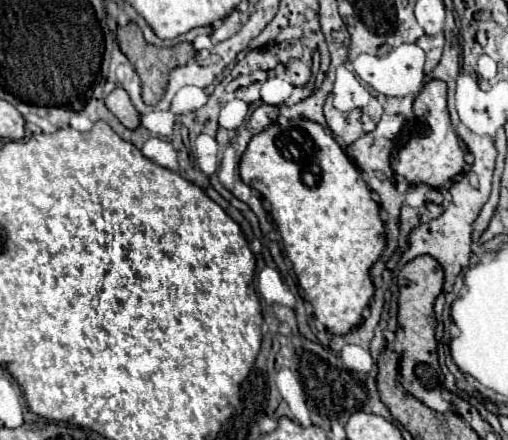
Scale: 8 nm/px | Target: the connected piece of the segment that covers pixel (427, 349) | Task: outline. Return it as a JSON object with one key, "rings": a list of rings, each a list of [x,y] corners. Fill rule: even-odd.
{"rings":[[[418,256],[408,262],[398,274],[400,300],[398,300],[398,330],[396,340],[392,342],[392,350],[400,354],[400,384],[420,402],[438,412],[450,412],[450,392],[442,386],[442,370],[438,364],[438,346],[434,338],[436,318],[434,318],[434,302],[442,292],[444,270],[440,262],[432,256]]]}

